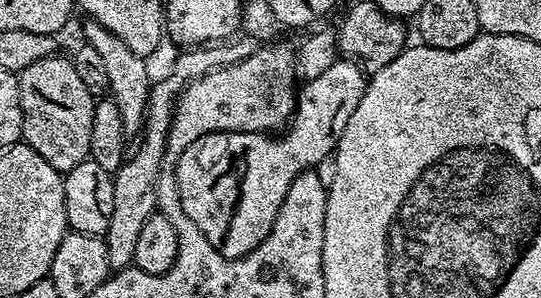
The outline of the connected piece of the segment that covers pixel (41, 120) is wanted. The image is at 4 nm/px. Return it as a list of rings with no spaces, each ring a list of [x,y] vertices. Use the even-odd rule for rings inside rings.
[[[61,56],[44,57],[39,63],[31,63],[31,67],[19,74],[17,85],[21,89],[19,103],[23,111],[21,135],[24,144],[39,151],[51,167],[64,175],[88,158],[95,99],[79,80],[72,60]]]

